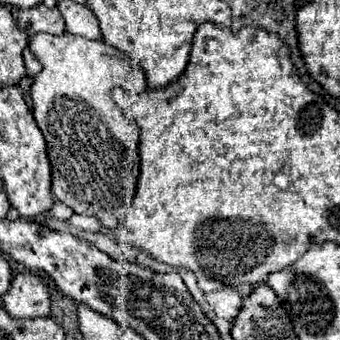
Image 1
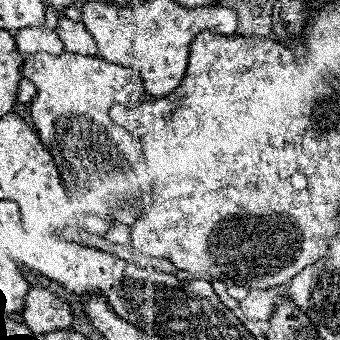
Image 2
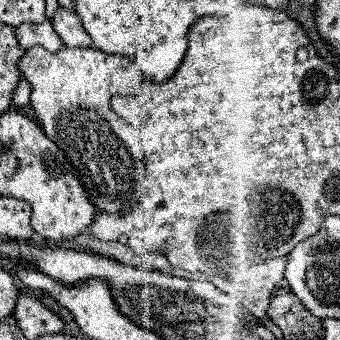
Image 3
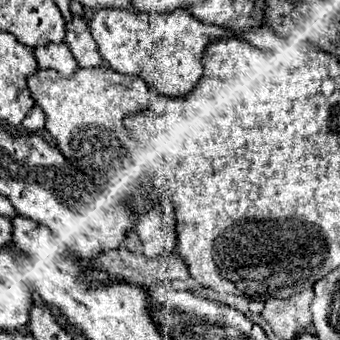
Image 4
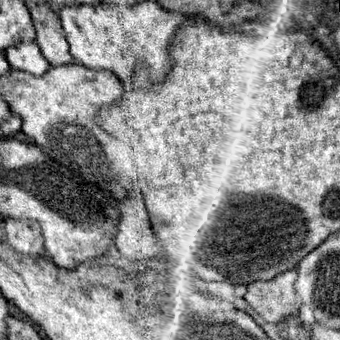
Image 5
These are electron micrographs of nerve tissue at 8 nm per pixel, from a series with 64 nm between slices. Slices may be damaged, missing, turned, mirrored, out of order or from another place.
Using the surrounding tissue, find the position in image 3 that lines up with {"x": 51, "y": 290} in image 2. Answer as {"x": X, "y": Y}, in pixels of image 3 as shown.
{"x": 47, "y": 295}

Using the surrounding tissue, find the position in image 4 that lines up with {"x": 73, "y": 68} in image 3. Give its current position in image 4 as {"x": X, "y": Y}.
{"x": 90, "y": 91}

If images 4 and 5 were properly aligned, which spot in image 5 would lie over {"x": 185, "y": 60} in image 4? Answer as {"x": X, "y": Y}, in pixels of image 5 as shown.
{"x": 157, "y": 53}

